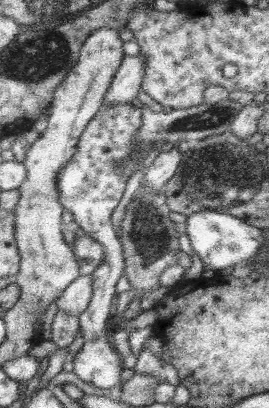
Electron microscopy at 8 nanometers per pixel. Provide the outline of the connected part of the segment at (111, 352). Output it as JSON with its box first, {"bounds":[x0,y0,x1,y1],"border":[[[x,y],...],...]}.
{"bounds":[69,337,123,389],"border":[[[108,337],[85,341],[76,355],[69,358],[74,365],[72,372],[97,389],[111,389],[121,383],[123,360]]]}

